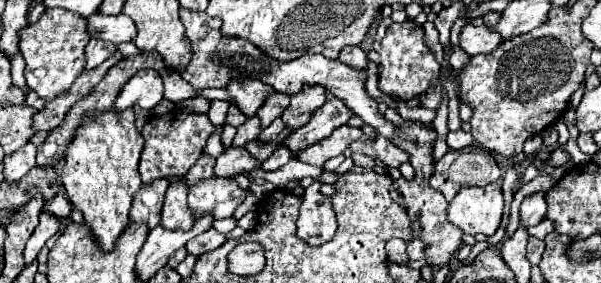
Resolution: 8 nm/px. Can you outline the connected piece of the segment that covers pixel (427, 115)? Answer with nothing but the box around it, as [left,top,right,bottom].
[391,96,436,124]

